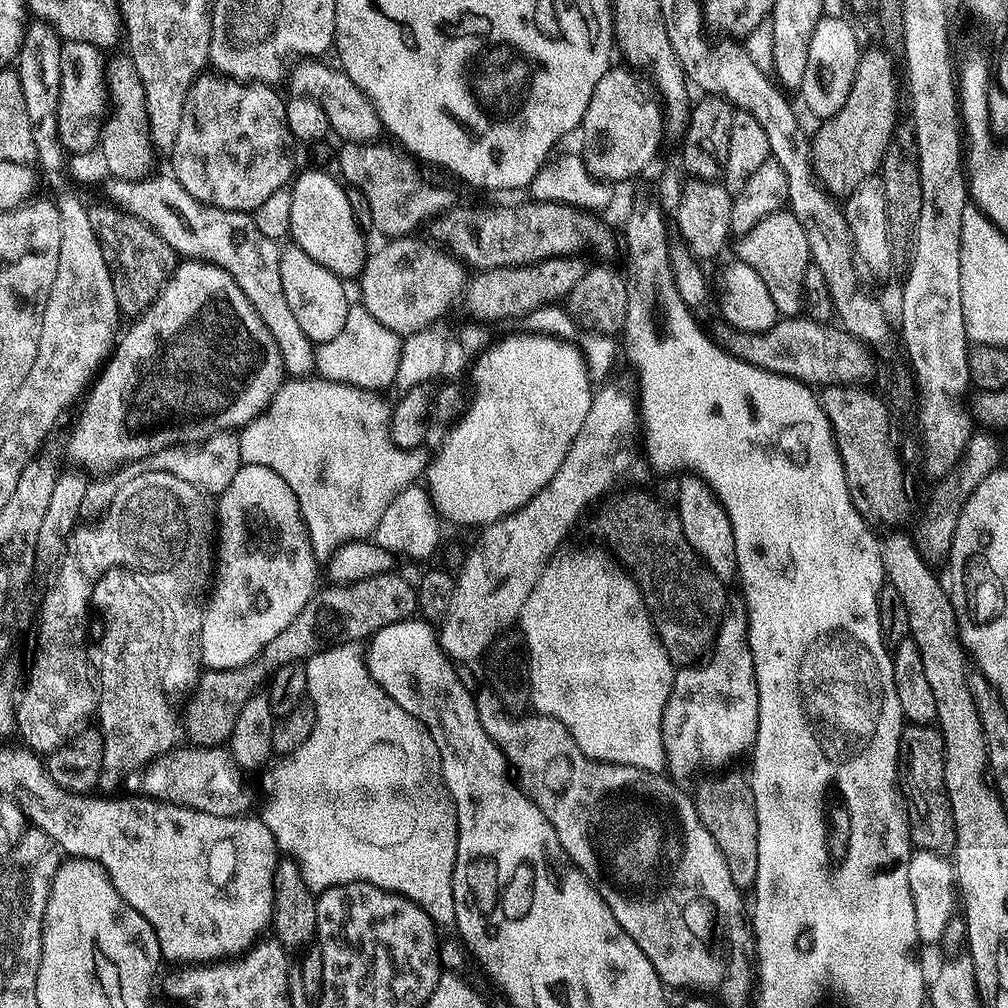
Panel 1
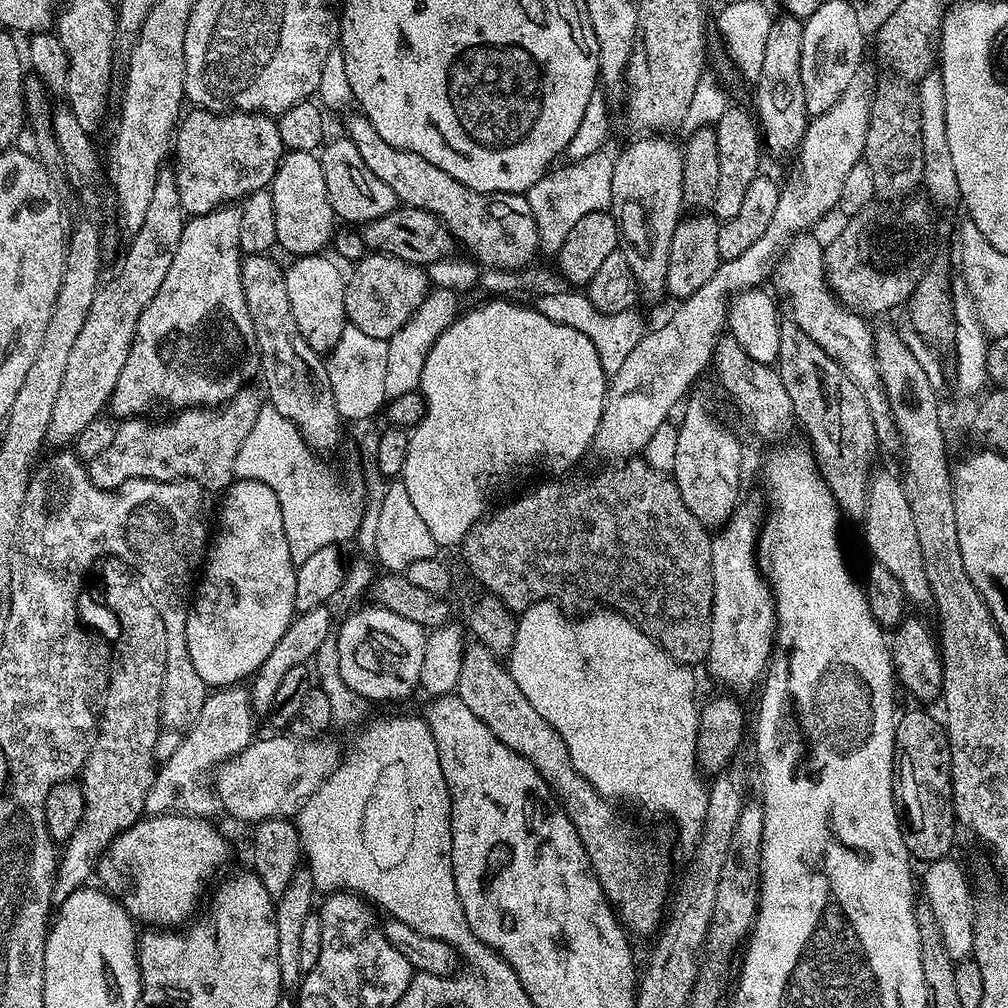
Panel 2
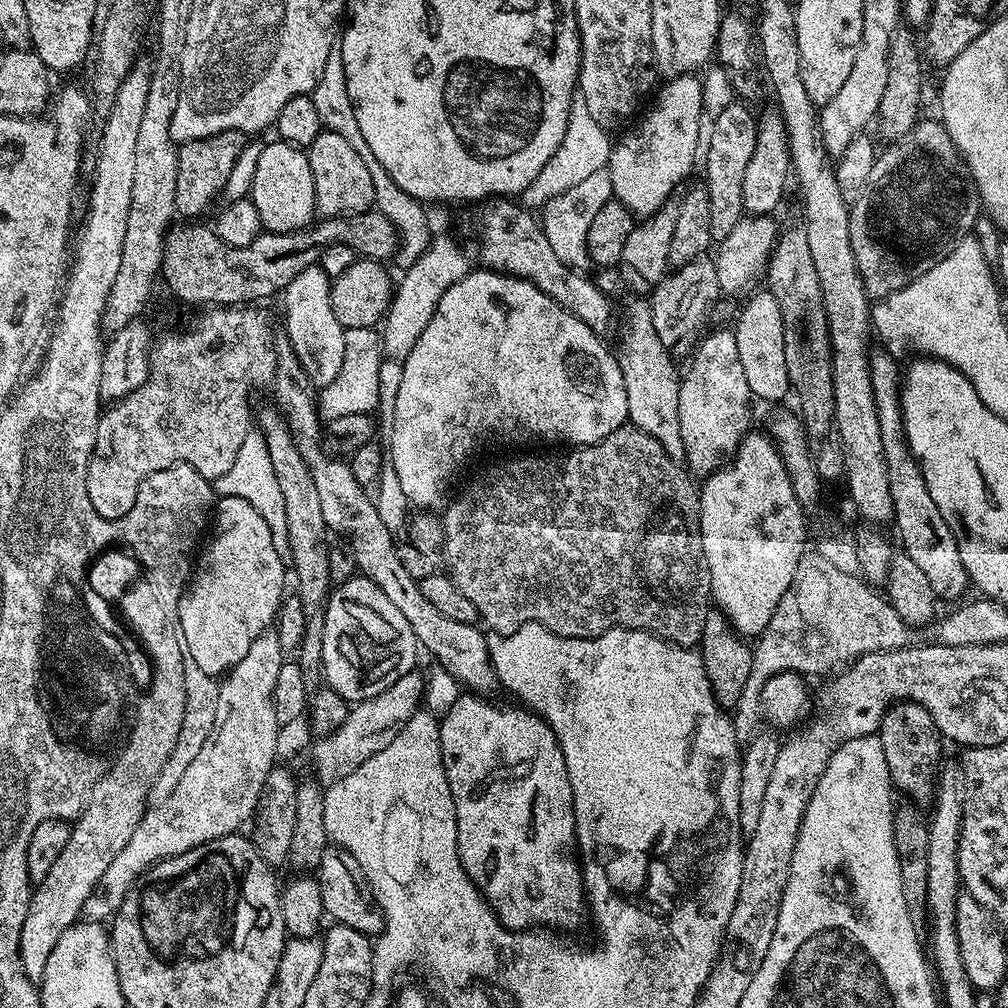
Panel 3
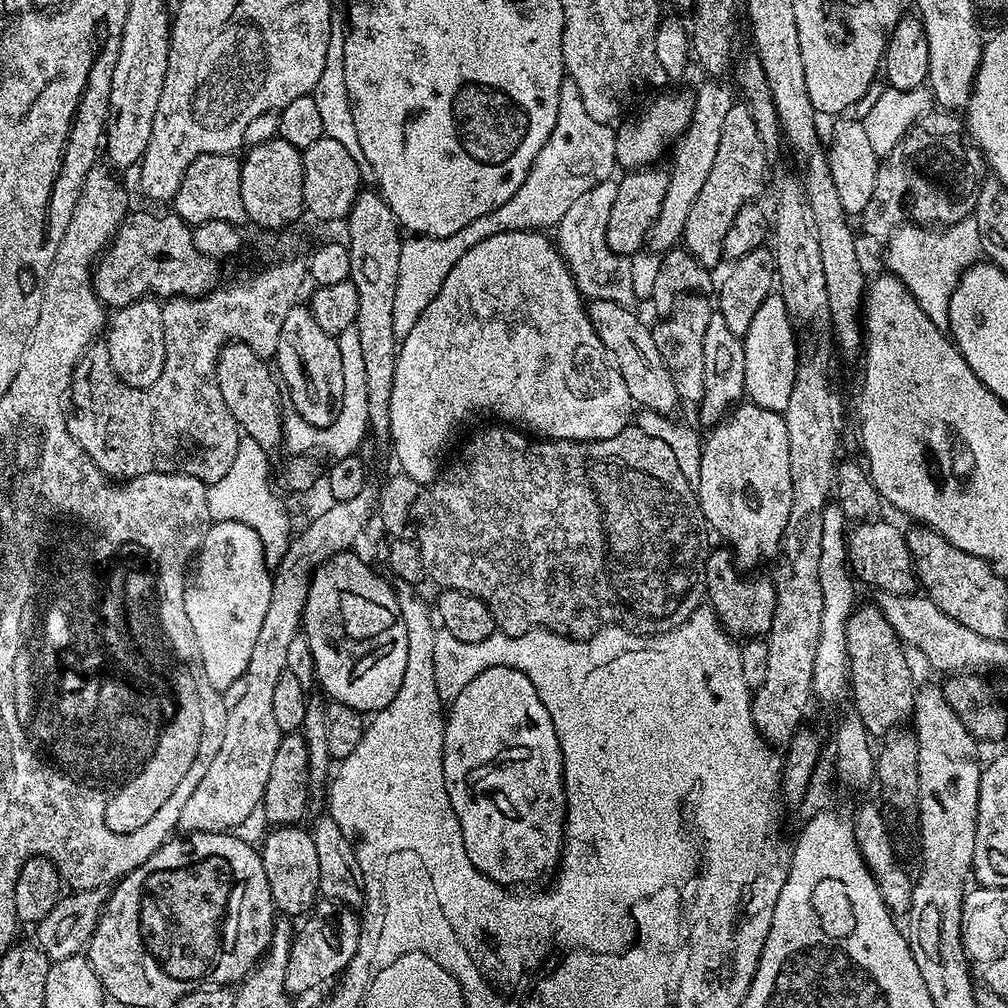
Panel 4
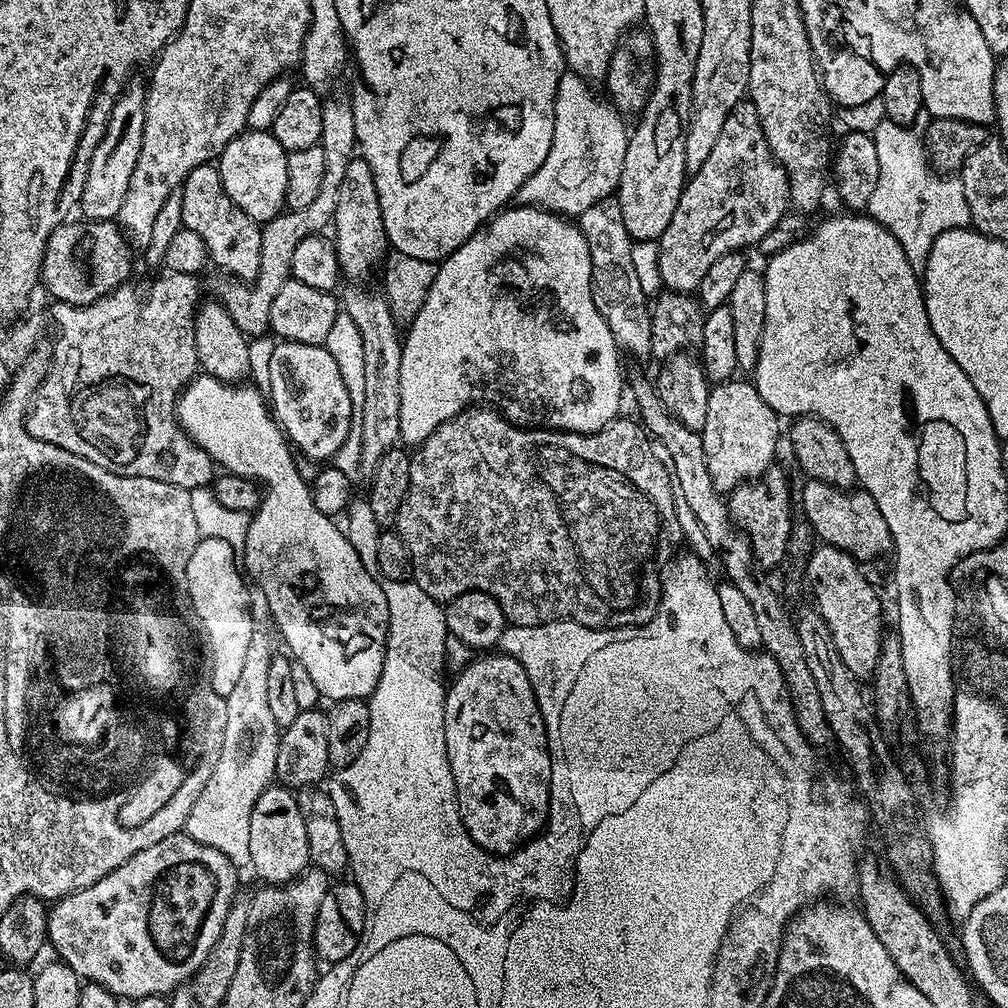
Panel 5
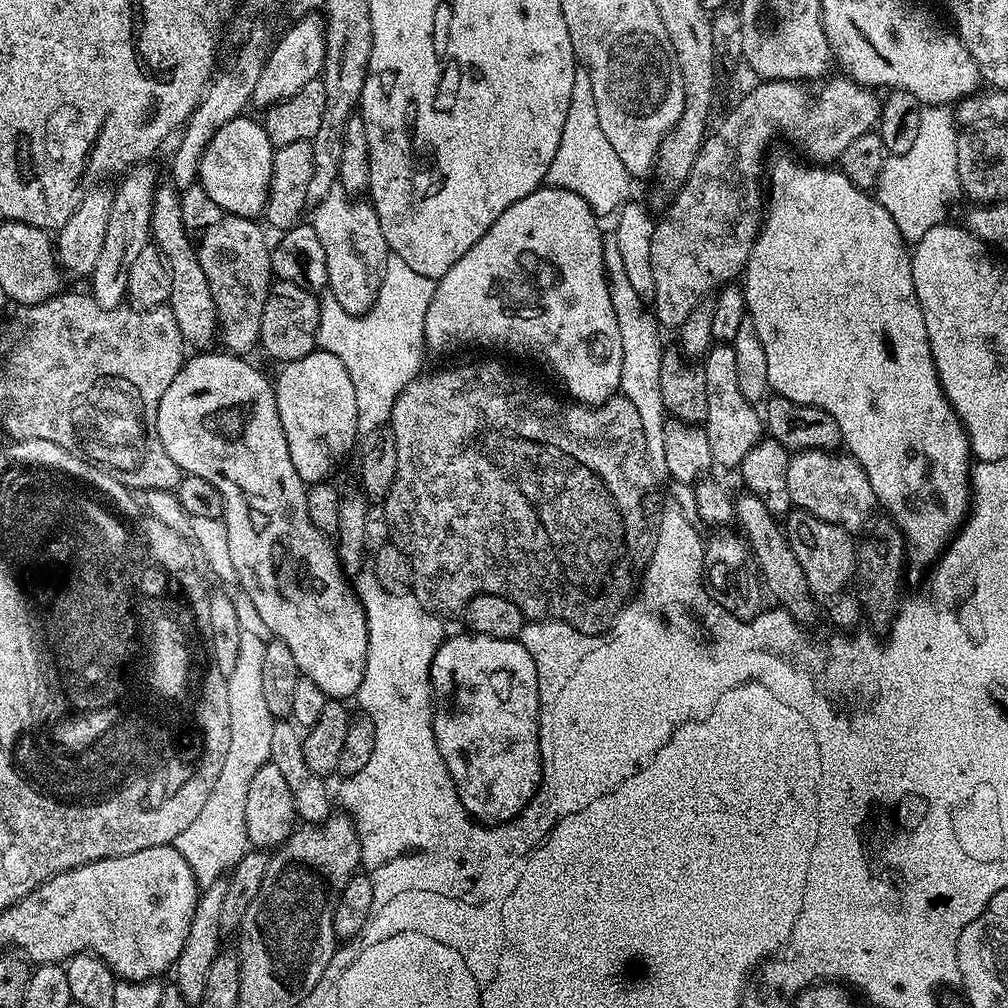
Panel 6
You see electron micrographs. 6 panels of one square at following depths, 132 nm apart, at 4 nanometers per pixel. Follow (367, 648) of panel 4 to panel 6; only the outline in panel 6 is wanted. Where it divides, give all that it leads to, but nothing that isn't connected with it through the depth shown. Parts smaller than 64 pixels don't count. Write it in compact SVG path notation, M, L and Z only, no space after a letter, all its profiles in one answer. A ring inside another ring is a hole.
M204 350L199 354L189 355L184 365L178 370L174 382L166 386L166 394L158 402L158 438L162 438L162 446L166 446L166 454L174 458L181 473L198 478L206 478L210 486L218 490L224 499L224 515L222 517L226 526L226 542L230 542L230 559L234 561L234 570L238 570L238 588L245 592L254 602L259 616L270 626L275 639L286 642L290 651L294 653L294 662L298 662L301 677L314 682L329 699L348 700L357 695L359 686L365 674L367 660L367 622L364 607L359 601L353 587L348 584L346 573L340 567L338 548L329 537L310 522L310 514L306 514L306 494L308 489L302 478L298 478L298 470L294 470L294 462L290 462L290 446L286 446L286 434L282 430L282 418L278 418L278 402L276 389L271 379L267 380L252 364L247 364L245 357L233 354L227 350Z

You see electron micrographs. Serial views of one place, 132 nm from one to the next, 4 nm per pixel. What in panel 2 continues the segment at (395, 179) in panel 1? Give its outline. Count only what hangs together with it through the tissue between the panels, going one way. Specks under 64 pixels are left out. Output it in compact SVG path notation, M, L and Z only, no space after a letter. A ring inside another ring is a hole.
M347 138L331 140L319 149L318 159L322 166L322 178L326 178L326 194L337 217L349 225L363 226L374 218L393 212L398 207L394 191L371 172L366 162L362 162L362 154L358 154L354 142Z

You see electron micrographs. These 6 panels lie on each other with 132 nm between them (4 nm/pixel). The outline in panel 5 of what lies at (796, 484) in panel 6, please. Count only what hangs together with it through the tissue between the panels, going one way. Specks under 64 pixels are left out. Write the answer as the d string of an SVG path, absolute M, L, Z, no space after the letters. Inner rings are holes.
M808 480L805 488L798 492L798 504L804 507L806 522L821 541L843 552L849 552L857 562L876 560L892 552L892 535L878 502L863 490L835 488L826 482Z

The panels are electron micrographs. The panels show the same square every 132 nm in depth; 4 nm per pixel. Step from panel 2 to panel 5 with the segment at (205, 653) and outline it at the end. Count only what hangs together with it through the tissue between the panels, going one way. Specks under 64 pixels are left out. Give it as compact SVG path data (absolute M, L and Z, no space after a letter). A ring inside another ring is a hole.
M203 538L198 542L188 564L184 565L182 576L188 585L187 603L200 622L202 636L210 653L214 694L225 697L241 676L254 631L252 604L248 601L249 581L238 563L238 552L233 544L225 540Z

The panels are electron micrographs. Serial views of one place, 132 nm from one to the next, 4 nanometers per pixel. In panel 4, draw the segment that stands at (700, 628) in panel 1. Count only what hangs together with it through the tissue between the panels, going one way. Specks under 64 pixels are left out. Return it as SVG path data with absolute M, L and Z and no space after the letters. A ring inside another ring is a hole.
M508 426L492 427L496 428L482 429L481 432L461 450L460 460L454 461L449 468L447 465L447 467L437 475L434 483L431 485L430 515L418 532L418 543L420 545L420 553L422 554L422 566L424 567L425 577L427 577L429 581L432 579L434 583L440 584L439 587L441 589L453 588L454 590L462 590L466 594L474 594L474 598L482 598L482 602L486 602L486 606L490 606L490 614L494 614L497 629L501 632L505 632L508 636L521 636L521 634L531 629L543 628L545 632L553 632L559 636L567 636L569 640L586 640L589 636L595 634L595 632L599 632L601 628L611 627L624 628L627 632L635 632L637 636L654 636L657 632L669 632L671 628L682 626L682 622L686 622L686 618L688 618L696 608L701 607L702 601L706 596L706 589L704 587L704 563L710 551L709 545L704 545L704 532L706 533L704 515L700 509L700 501L696 498L695 487L682 476L681 467L678 466L678 461L674 456L674 450L672 450L666 442L644 434L637 426L629 426L622 429L618 434L614 434L614 438L606 438L605 440L549 440L547 438L540 438L535 441L537 444L520 444L523 442L525 436L523 431L513 430Z

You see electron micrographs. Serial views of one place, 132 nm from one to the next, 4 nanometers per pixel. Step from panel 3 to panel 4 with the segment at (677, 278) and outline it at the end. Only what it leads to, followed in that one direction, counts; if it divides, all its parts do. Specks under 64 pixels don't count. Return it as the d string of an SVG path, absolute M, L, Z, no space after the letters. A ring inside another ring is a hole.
M704 294L681 296L680 301L672 307L671 312L663 317L660 325L652 328L654 346L658 346L658 354L662 354L662 362L666 362L666 370L670 370L670 378L674 378L674 390L681 401L698 402L702 398L702 390L706 390L706 350L702 350L702 338L706 338L706 326L710 326L710 318L714 315L714 304Z

